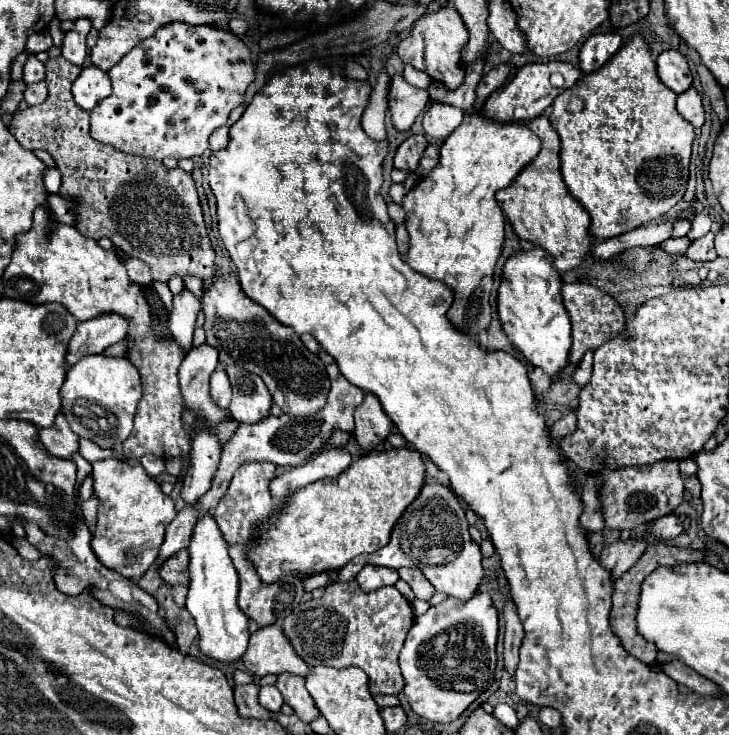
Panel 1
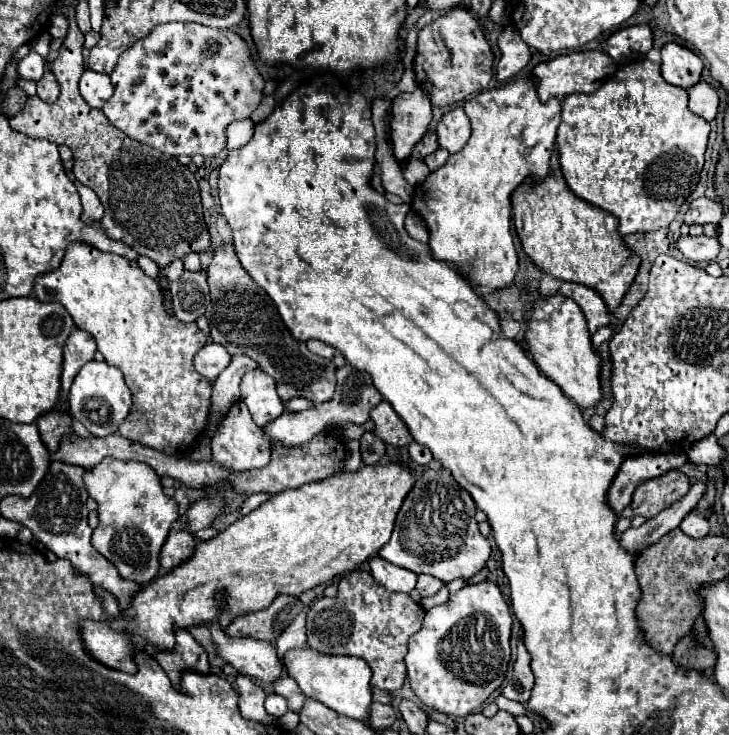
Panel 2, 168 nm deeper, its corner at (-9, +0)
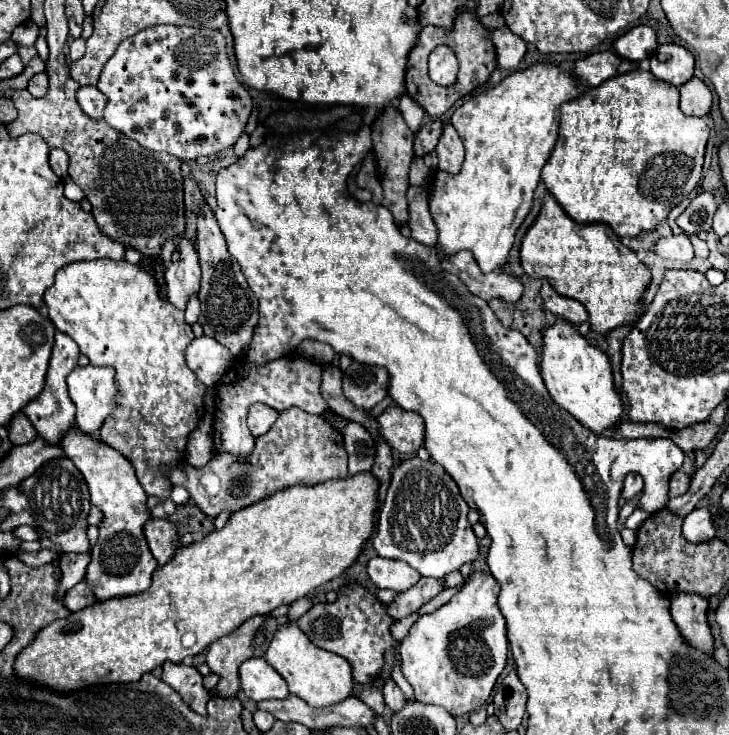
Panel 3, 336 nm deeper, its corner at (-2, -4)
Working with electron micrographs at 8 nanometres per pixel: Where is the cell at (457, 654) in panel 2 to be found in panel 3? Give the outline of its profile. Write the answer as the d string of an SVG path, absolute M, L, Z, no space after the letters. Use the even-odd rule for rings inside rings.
M476 571L468 577L464 587L440 609L434 613L422 615L410 629L410 633L400 643L400 659L402 659L402 675L412 685L416 701L424 705L444 707L452 717L472 713L482 707L492 687L502 673L508 659L508 639L506 639L506 621L498 609L498 591L500 585L490 573Z

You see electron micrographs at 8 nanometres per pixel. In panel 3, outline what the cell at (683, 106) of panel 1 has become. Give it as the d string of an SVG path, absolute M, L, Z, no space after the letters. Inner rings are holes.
M692 77L678 89L680 89L680 109L684 115L694 115L694 117L708 115L712 105L712 93L698 77Z

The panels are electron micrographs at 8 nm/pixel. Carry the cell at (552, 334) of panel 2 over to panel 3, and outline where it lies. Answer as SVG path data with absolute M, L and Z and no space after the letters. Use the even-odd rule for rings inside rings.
M556 317L554 325L548 325L542 331L542 363L540 373L546 383L546 389L550 397L564 409L572 413L572 417L580 419L584 427L596 431L598 435L604 429L612 429L618 419L622 417L622 401L618 393L614 391L612 381L612 369L610 359L600 349L592 347L586 337L578 333L578 329L564 321L562 317Z

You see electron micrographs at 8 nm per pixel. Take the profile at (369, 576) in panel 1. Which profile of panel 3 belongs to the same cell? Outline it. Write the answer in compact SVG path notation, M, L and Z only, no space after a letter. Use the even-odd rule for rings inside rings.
M380 557L368 561L368 575L378 589L390 589L396 593L410 589L420 579L418 571L412 571L412 567L408 567L406 563Z

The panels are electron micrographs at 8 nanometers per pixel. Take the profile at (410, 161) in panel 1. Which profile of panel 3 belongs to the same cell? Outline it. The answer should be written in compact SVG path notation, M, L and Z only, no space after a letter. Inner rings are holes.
M434 121L434 123L426 123L420 127L420 131L416 133L416 141L414 141L414 153L416 157L424 157L430 151L434 151L438 139L442 133L442 121Z

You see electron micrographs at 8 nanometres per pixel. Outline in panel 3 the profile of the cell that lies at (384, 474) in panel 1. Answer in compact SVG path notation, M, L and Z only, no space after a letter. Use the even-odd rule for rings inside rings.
M370 471L312 487L280 489L264 501L232 513L222 529L212 531L202 541L176 551L172 561L154 571L152 585L144 593L98 601L72 613L68 619L56 619L56 623L44 627L36 643L20 653L16 671L20 675L32 675L32 679L40 679L40 683L48 683L48 687L56 687L58 691L72 691L92 683L138 681L164 661L182 663L186 657L202 653L210 643L232 633L246 619L266 615L280 605L290 605L356 563L376 531L378 491L380 481Z

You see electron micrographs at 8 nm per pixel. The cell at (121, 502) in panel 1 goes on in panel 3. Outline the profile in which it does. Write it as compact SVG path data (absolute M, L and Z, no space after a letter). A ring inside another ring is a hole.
M72 429L64 435L62 447L66 457L72 459L78 471L84 475L86 485L90 489L92 505L96 505L104 515L102 523L98 525L100 535L96 545L92 547L92 561L86 573L88 585L92 587L98 601L146 591L150 587L152 573L158 563L156 559L152 559L144 537L144 525L152 519L150 509L146 505L148 495L138 483L132 463L110 445L102 443L92 435L84 435L78 429Z

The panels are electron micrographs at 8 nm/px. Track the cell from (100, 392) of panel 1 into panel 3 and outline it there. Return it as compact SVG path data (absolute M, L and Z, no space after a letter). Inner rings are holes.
M74 367L66 379L70 399L76 405L76 423L84 433L96 433L116 409L118 383L110 367Z

